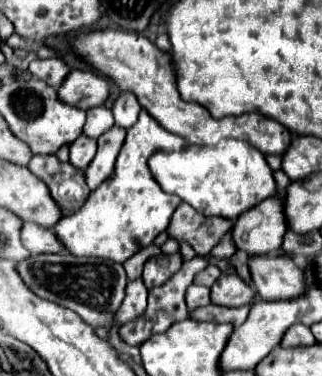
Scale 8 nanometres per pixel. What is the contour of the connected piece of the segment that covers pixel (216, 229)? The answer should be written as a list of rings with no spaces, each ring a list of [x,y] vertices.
[[[181,203],[171,217],[167,233],[175,241],[189,243],[197,255],[207,255],[231,227],[231,219],[203,217],[187,203]]]

